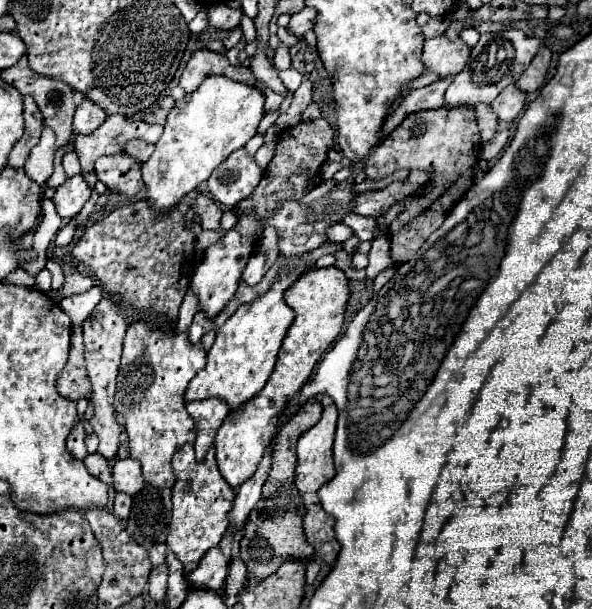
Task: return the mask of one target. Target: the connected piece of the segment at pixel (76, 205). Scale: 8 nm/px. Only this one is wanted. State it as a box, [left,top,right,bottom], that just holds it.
[53,175,91,219]

